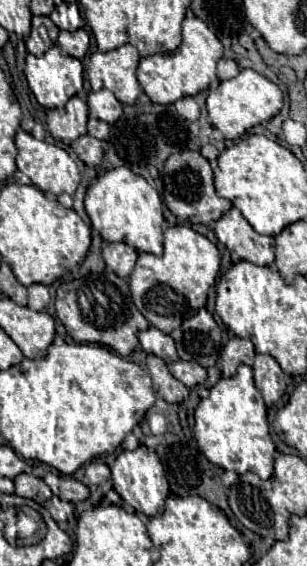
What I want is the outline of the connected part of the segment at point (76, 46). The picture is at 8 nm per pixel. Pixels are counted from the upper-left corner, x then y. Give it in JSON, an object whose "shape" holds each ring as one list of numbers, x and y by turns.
{"shape":[[79,28,75,32,59,32,57,44,65,56,83,58,89,50,89,34,83,28]]}

